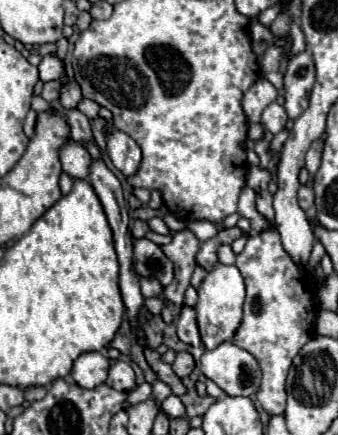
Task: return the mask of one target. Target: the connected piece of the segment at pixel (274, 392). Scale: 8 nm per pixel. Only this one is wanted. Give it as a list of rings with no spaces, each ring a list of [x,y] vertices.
[[[276,230],[250,236],[244,250],[236,256],[236,266],[246,282],[244,316],[232,338],[236,346],[250,352],[262,370],[260,390],[256,394],[260,406],[270,414],[282,414],[286,408],[286,374],[292,358],[314,336],[316,320],[316,282],[310,272],[292,262],[280,244]]]

